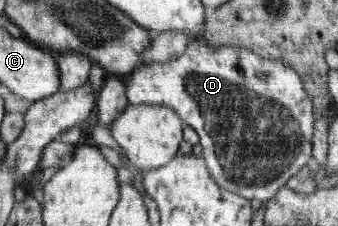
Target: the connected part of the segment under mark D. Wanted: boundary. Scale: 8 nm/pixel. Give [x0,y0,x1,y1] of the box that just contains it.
[124,37,315,202]

